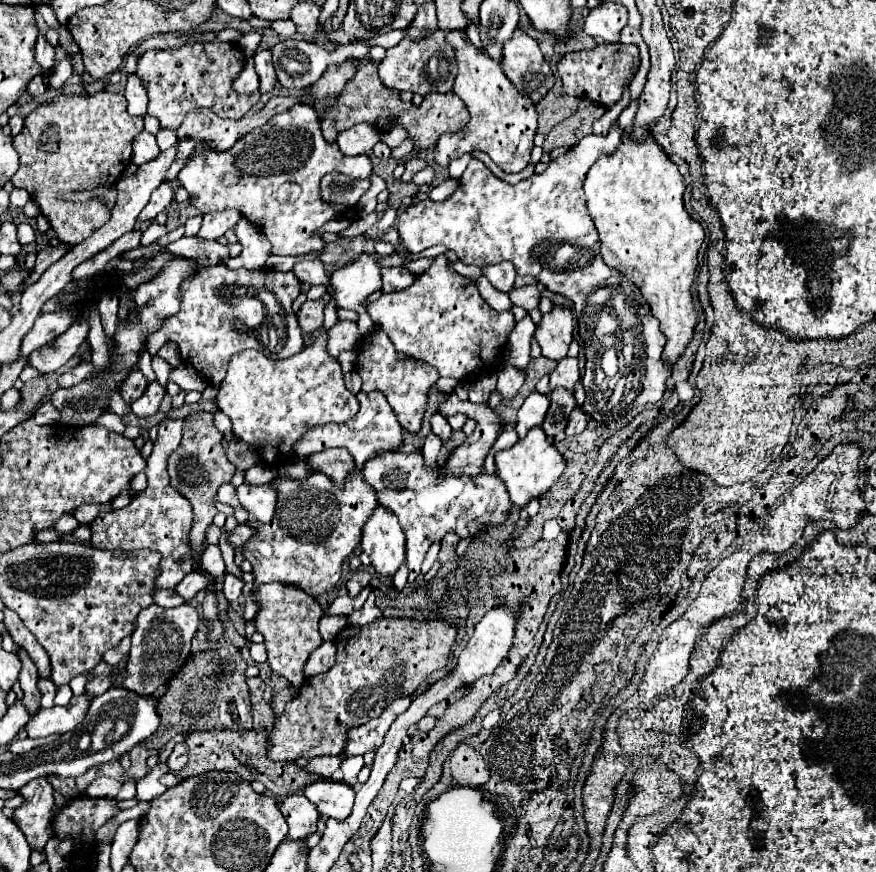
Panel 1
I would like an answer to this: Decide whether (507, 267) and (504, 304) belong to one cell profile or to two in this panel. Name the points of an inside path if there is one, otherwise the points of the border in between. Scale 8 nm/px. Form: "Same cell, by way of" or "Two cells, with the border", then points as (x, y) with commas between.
Two cells, with the border (483, 275), (497, 290), (508, 293)

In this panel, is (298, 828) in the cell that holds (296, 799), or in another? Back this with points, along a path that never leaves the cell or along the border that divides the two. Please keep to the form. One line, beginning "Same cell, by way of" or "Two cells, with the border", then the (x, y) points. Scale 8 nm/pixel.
Same cell, by way of (302, 814)

